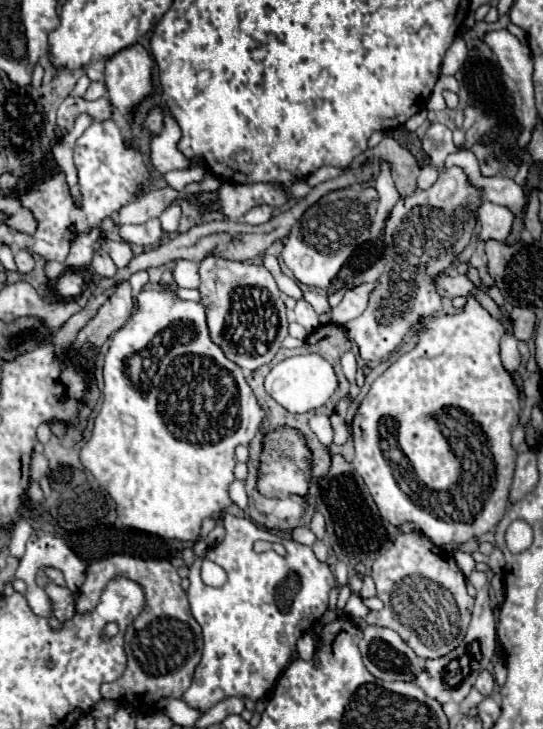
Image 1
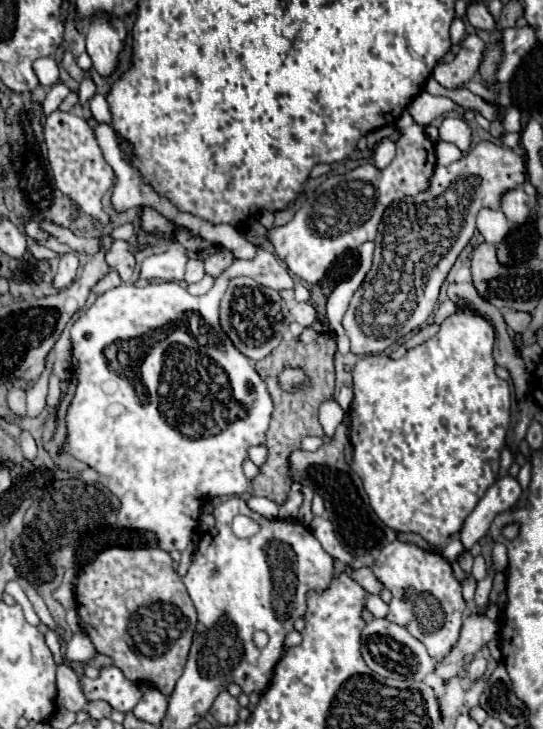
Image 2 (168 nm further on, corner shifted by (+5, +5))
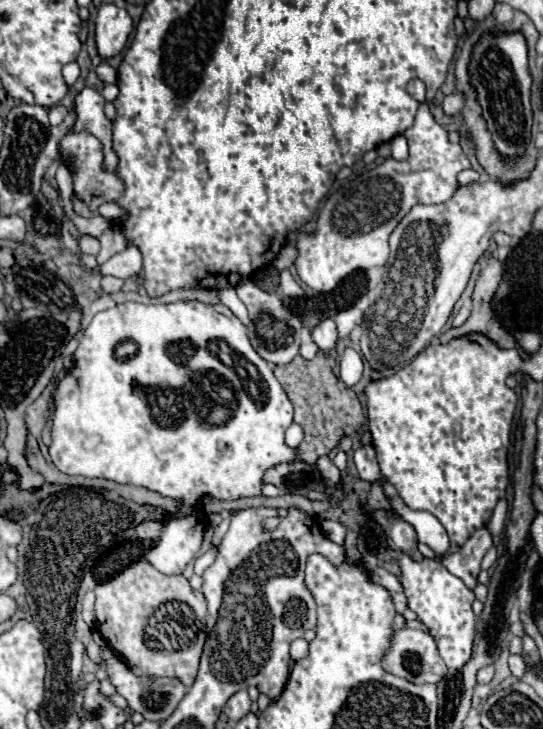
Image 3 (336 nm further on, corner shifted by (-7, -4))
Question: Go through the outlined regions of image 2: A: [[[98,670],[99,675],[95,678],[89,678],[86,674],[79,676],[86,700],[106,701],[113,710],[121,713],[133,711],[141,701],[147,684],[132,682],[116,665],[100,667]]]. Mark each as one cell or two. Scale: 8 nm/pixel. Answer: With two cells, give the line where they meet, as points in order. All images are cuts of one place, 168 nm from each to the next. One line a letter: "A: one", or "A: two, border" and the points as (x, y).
A: one

